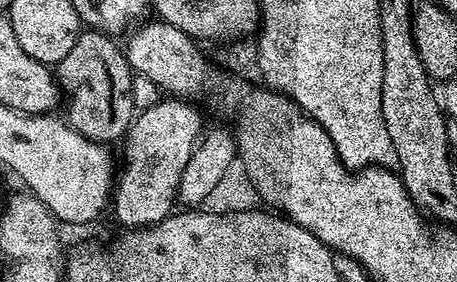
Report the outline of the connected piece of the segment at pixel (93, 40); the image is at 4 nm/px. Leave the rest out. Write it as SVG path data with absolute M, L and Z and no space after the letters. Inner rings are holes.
M97 30L79 31L76 38L76 46L68 50L67 56L56 65L56 79L58 87L64 93L64 104L67 104L64 119L71 128L84 134L90 140L99 142L121 141L130 129L130 122L136 115L134 107L132 88L135 73L126 60L126 53L120 47L113 35Z

